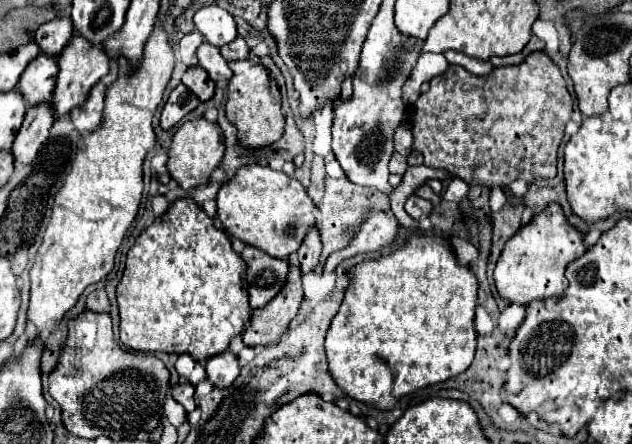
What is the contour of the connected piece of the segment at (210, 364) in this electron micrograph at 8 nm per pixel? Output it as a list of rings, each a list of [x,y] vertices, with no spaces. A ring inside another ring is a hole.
[[[225,350],[207,360],[207,376],[217,388],[229,388],[233,380],[239,376],[239,360],[231,350]]]

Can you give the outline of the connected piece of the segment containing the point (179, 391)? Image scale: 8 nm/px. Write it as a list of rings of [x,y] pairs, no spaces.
[[[189,382],[177,384],[177,386],[173,388],[173,398],[175,398],[179,404],[183,404],[187,412],[193,412],[193,410],[195,410],[195,388],[193,388]]]

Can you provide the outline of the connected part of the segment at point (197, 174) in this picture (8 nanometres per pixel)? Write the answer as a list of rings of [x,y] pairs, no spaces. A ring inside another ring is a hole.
[[[195,118],[195,120],[183,122],[177,128],[177,132],[173,134],[173,140],[171,140],[167,172],[183,190],[203,186],[203,184],[209,182],[211,172],[219,166],[219,162],[223,158],[223,152],[225,152],[223,130],[217,124],[211,124],[205,118]]]

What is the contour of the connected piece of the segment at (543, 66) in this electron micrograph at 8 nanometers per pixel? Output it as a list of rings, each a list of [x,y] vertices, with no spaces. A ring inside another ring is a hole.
[[[545,52],[529,54],[519,66],[495,68],[489,76],[475,76],[461,66],[449,66],[443,74],[431,78],[431,88],[417,98],[415,106],[409,108],[413,120],[413,148],[423,154],[425,166],[449,170],[453,176],[459,176],[469,184],[501,188],[517,178],[527,182],[537,178],[555,178],[557,148],[563,140],[565,124],[569,122],[571,112],[573,102],[565,78]],[[429,94],[433,94],[433,104],[429,104]],[[489,94],[493,94],[493,106],[489,106]]]

